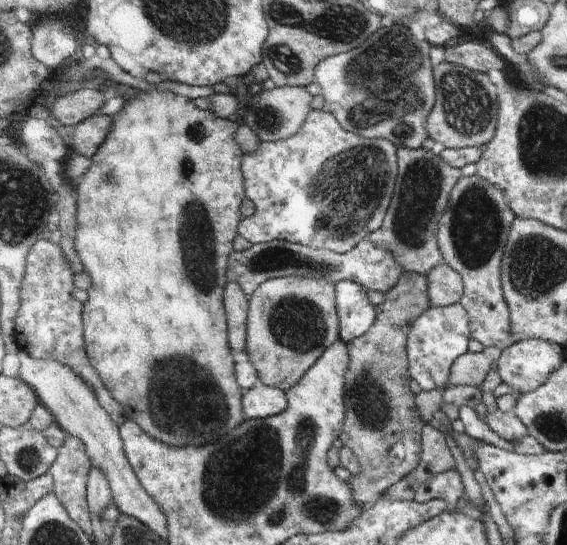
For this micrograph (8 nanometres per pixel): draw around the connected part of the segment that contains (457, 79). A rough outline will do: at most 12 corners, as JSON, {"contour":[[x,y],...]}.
{"contour":[[442,62],[427,137],[444,147],[491,141],[496,107],[482,73]]}

